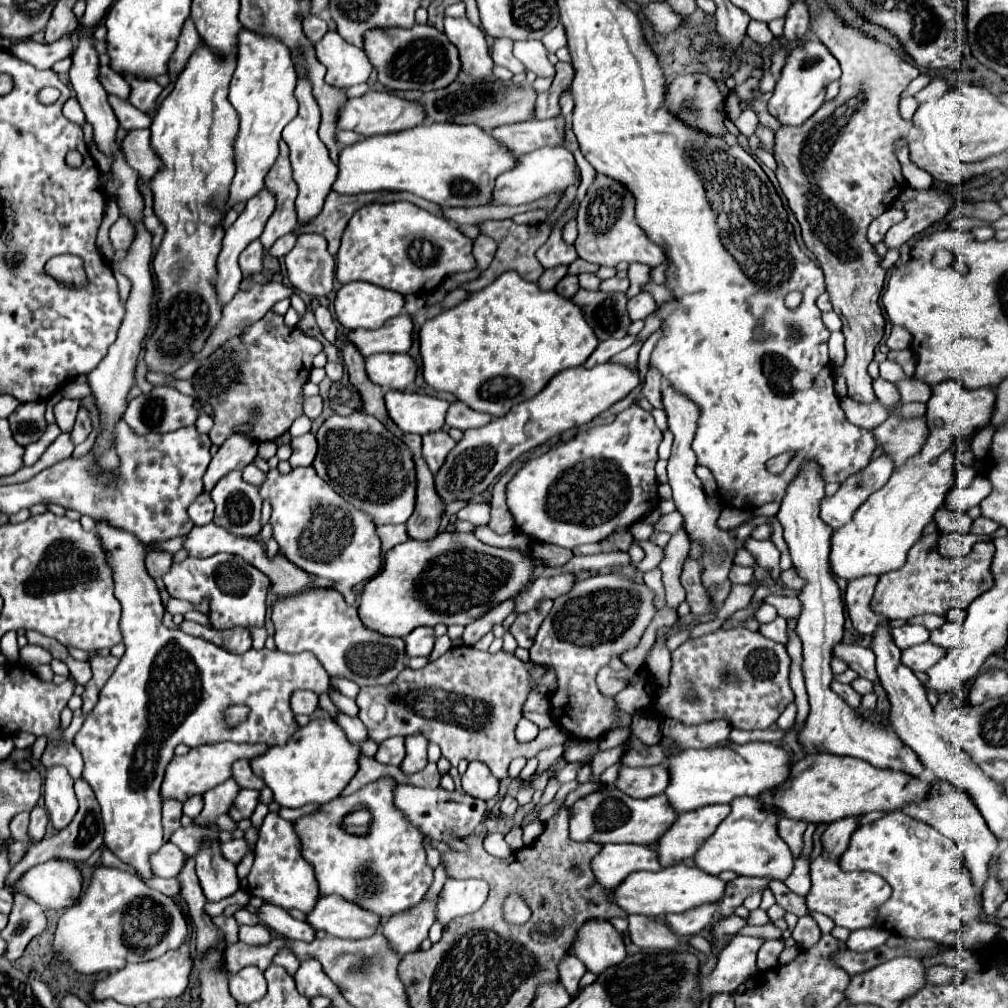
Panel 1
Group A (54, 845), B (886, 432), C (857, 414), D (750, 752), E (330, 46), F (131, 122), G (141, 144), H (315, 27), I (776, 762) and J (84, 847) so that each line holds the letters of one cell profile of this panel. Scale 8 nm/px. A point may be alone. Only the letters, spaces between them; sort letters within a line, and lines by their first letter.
A J
B
C
D I
E
F
G
H

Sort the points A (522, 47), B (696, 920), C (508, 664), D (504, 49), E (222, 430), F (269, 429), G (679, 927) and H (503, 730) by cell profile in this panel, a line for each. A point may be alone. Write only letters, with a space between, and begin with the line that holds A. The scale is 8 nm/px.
A
B G
C H
D
E F

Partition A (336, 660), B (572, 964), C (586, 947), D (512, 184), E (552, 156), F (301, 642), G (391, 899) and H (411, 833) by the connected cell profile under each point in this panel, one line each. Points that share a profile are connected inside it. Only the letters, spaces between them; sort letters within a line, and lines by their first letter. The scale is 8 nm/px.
A F
B
C
D E
G H

